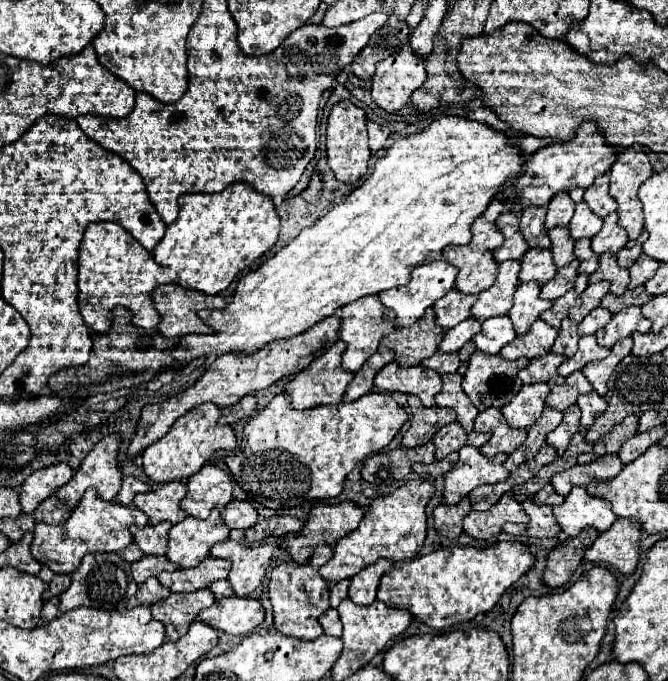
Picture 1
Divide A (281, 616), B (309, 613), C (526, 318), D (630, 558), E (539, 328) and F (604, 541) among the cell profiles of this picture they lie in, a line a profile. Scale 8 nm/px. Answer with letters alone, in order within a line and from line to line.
A B
C
D F
E

